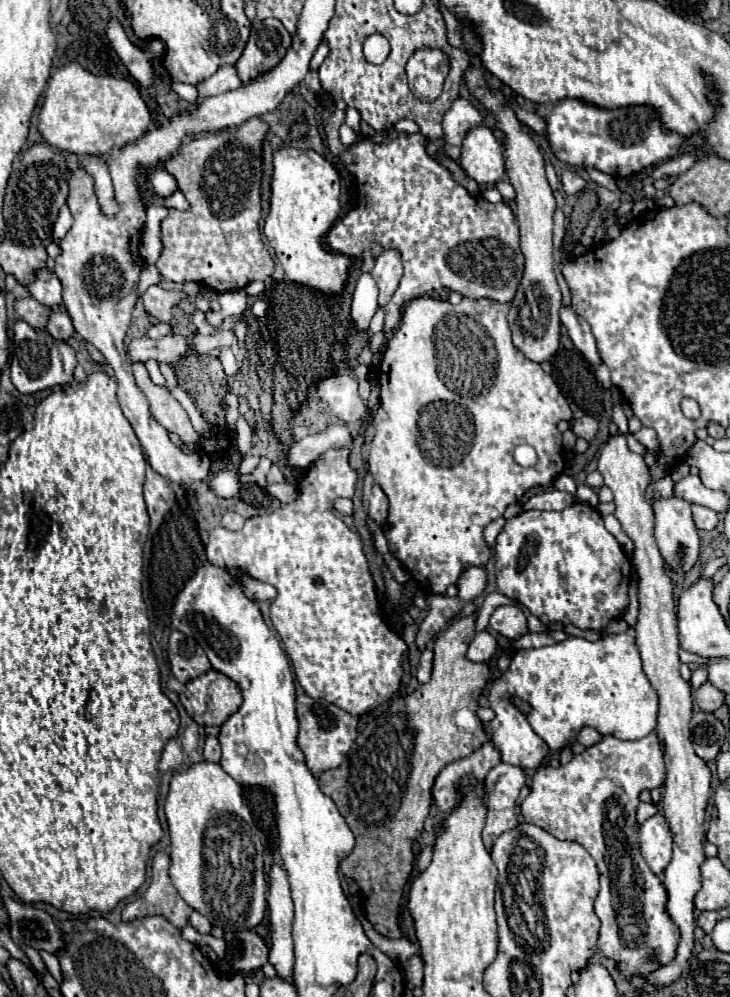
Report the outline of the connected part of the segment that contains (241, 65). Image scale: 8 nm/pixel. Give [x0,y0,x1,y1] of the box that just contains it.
[236,18,290,84]

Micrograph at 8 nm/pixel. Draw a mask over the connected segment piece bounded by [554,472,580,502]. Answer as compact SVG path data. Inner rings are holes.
M566 472L560 474L560 476L554 480L554 488L560 490L560 492L568 492L568 494L572 494L572 496L574 496L574 502L580 500L578 494L576 494L576 482L574 482L574 478L568 476Z

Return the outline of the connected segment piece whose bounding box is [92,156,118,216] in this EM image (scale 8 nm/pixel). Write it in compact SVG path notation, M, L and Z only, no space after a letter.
M92 158L92 176L94 176L94 184L96 184L96 194L102 206L102 212L106 216L114 216L118 212L118 206L114 202L114 190L112 190L112 182L110 182L110 174L108 168L104 166L104 162L100 158Z

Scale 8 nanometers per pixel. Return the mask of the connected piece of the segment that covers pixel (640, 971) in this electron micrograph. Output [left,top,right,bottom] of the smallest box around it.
[520,732,680,980]

